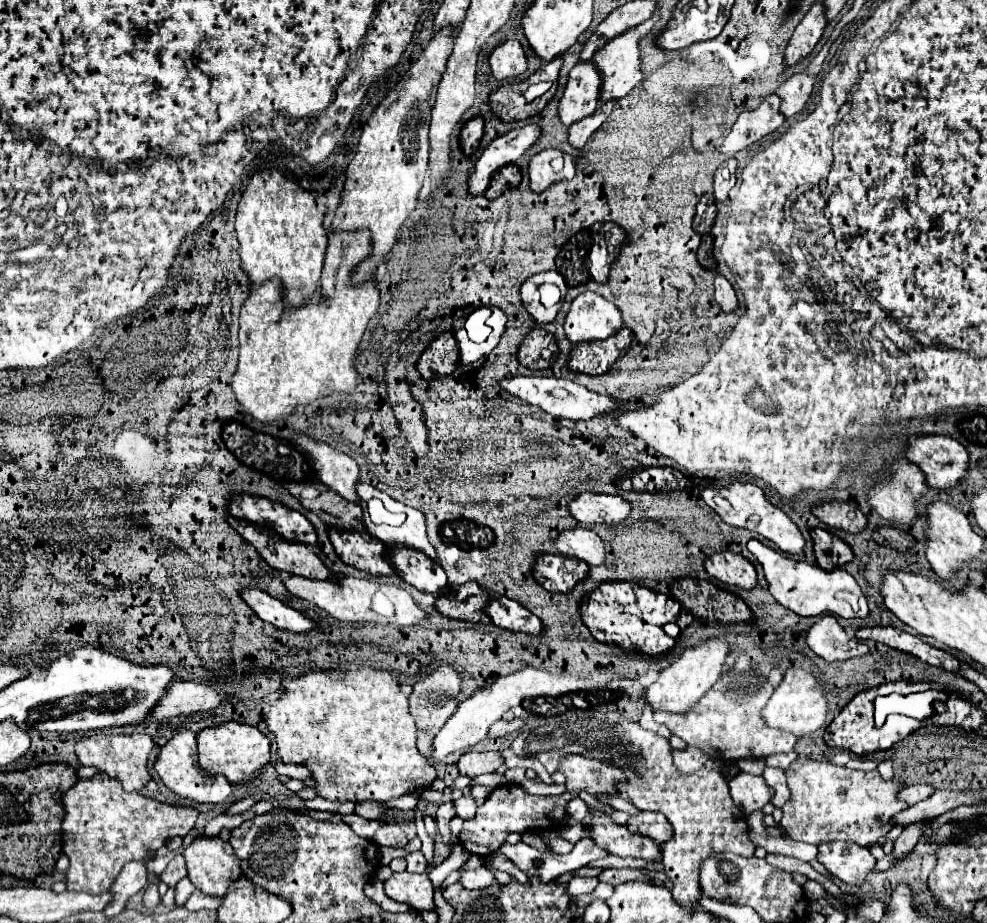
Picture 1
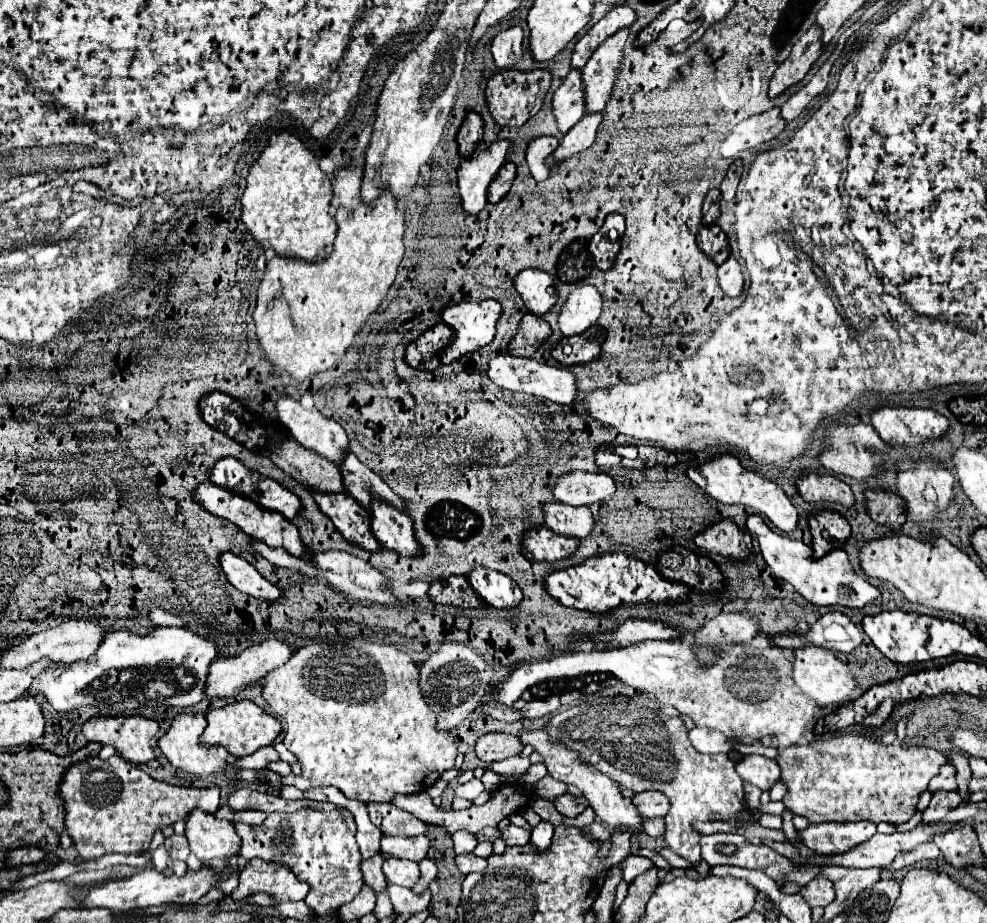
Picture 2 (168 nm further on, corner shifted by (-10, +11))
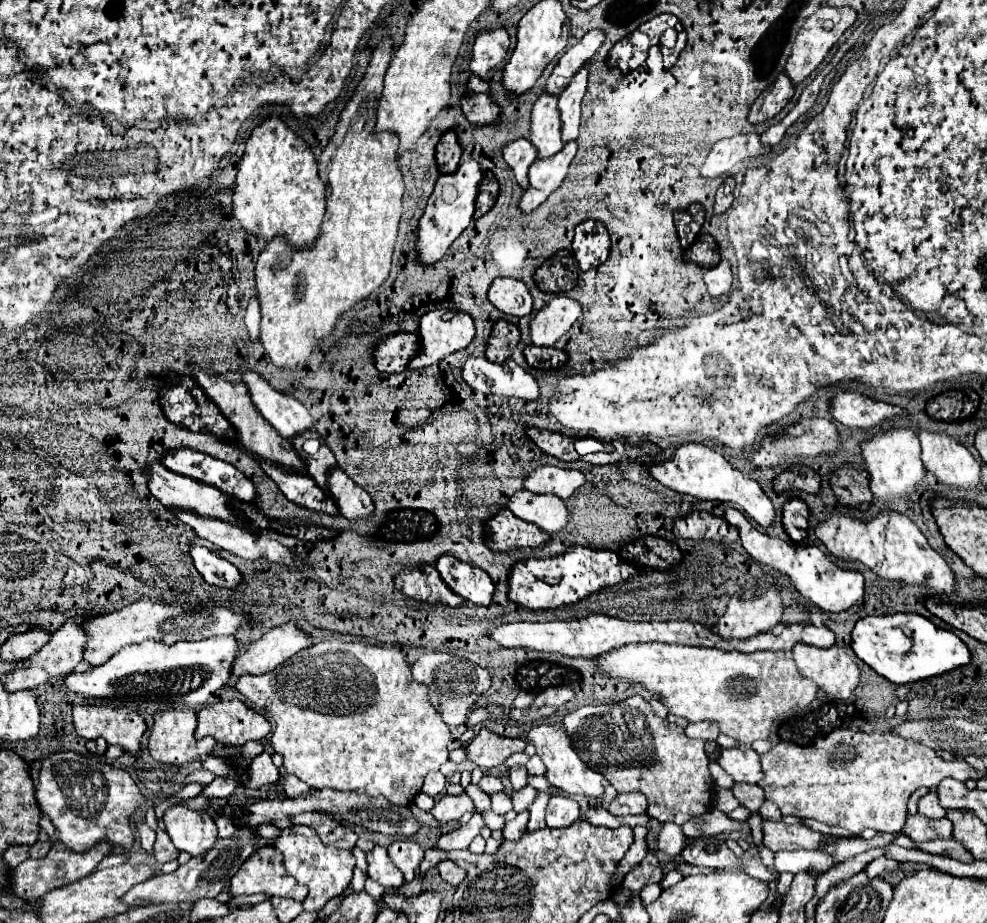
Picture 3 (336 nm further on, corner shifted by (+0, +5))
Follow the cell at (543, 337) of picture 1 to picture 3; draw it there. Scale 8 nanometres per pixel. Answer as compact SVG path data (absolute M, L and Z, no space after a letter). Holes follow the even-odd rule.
M500 319L492 327L492 333L490 333L490 339L488 339L488 347L486 347L486 357L490 361L502 363L502 361L506 361L512 355L514 347L518 345L518 341L520 341L520 331L512 323Z

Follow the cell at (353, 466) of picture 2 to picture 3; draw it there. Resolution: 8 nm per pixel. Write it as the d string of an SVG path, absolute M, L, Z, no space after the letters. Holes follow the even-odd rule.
M316 429L312 431L304 431L304 435L298 435L296 439L290 439L296 449L296 453L300 455L300 459L304 459L304 463L308 463L308 475L318 483L320 489L326 491L326 481L328 481L328 471L330 467L336 467L336 459L334 459L334 453L328 449L328 445L324 443L324 439L316 433ZM306 439L318 439L320 441L320 447L314 455L308 455L302 451L302 445Z

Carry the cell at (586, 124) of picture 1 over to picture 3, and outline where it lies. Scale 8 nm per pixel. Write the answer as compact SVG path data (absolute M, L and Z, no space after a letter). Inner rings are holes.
M570 141L564 145L564 149L548 159L536 159L532 165L530 165L530 173L528 173L528 179L530 179L530 187L524 191L524 195L520 197L520 211L524 215L532 213L534 209L538 209L550 193L554 193L560 183L564 181L566 177L566 171L576 155L576 141Z

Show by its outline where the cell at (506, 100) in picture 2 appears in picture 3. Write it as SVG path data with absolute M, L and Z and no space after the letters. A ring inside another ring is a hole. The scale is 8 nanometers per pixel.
M472 77L466 95L460 99L460 107L466 119L474 125L492 123L498 117L498 105L490 99L488 83L478 77Z

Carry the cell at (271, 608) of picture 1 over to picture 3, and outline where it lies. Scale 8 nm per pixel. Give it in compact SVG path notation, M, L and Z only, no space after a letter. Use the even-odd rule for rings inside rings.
M190 545L190 557L194 561L194 567L198 573L206 579L206 583L216 587L236 587L242 581L240 571L228 563L226 559L214 555L206 547Z

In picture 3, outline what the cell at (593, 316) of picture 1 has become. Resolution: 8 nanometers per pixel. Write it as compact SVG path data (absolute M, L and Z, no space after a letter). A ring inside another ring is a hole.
M570 297L550 299L530 321L530 339L534 345L552 347L578 319L582 307Z

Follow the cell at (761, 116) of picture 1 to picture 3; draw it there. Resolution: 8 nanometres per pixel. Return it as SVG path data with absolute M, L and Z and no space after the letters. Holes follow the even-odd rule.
M756 133L722 139L712 147L710 155L706 157L706 163L700 169L700 177L706 177L706 179L722 177L732 169L732 165L750 157L766 155L766 153L770 153L770 147L762 145Z

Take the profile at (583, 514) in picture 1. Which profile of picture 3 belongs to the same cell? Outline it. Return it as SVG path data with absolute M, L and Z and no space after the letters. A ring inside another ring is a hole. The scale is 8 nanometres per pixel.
M542 465L528 473L528 477L524 479L524 489L532 493L554 493L560 499L566 499L582 483L584 483L584 475L578 469Z

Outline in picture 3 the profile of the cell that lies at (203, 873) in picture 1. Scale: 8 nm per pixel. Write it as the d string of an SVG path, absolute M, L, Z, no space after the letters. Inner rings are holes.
M174 805L164 813L166 833L178 851L186 851L192 857L204 855L216 843L216 823L208 811L194 811L186 805Z

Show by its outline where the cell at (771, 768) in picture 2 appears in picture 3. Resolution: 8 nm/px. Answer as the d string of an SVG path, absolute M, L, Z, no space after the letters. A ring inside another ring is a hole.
M738 745L734 749L722 749L718 763L726 773L734 777L734 781L758 783L764 777L760 767L760 755L746 745Z

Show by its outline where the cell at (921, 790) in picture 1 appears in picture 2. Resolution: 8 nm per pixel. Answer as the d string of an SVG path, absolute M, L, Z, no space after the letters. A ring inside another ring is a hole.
M946 763L946 765L942 765L940 773L930 779L928 791L930 793L934 793L934 791L954 791L956 787L958 787L956 785L956 767L952 763Z

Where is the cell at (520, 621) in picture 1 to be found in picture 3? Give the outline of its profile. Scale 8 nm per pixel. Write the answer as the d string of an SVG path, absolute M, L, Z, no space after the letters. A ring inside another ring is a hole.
M440 555L440 559L436 559L434 567L442 575L444 583L454 593L458 593L462 599L478 603L478 605L492 603L494 583L486 571L482 571L470 563L458 561L452 555Z

